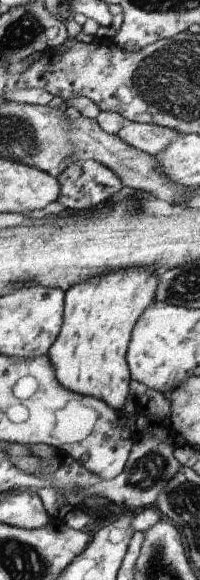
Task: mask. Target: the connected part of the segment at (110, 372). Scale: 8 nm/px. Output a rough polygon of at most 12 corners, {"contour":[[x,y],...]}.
{"contour":[[125,268],[66,291],[48,352],[65,388],[123,413],[129,344],[161,274]]}

